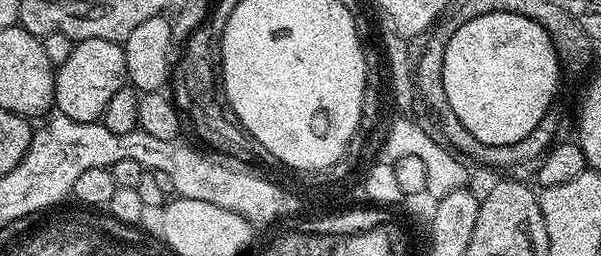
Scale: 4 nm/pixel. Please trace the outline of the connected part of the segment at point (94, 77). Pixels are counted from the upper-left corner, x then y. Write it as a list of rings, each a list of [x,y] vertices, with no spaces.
[[[103,38],[78,40],[71,50],[71,58],[56,69],[53,102],[60,115],[75,118],[75,122],[100,121],[107,110],[107,102],[111,102],[111,97],[126,84],[125,50],[118,41]]]

